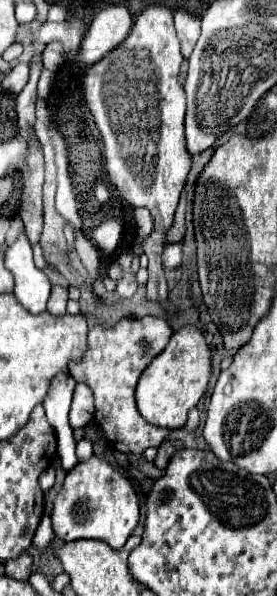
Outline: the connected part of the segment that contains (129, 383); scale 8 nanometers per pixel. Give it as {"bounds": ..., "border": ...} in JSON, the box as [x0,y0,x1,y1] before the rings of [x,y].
{"bounds":[69,317,171,455],"border":[[[161,317],[121,319],[113,327],[95,325],[87,337],[87,351],[79,361],[69,363],[75,381],[83,381],[95,395],[95,421],[119,453],[141,455],[147,447],[159,447],[169,429],[145,423],[135,405],[135,385],[145,367],[163,351],[171,337],[171,327]]]}

